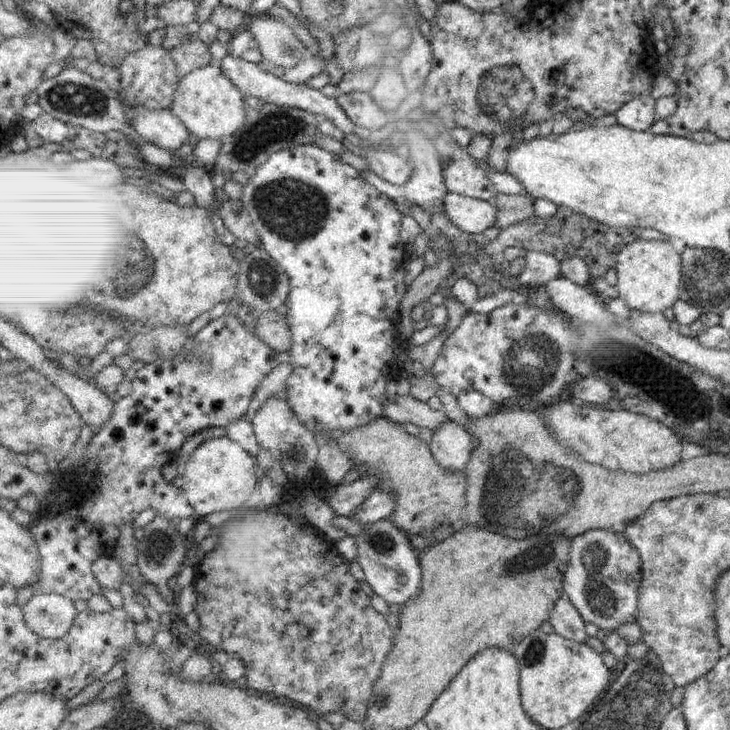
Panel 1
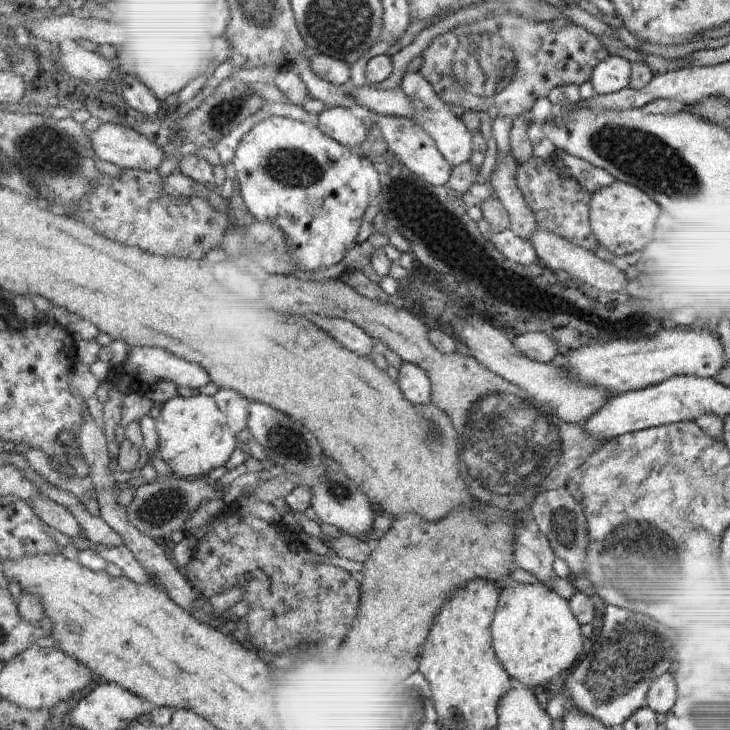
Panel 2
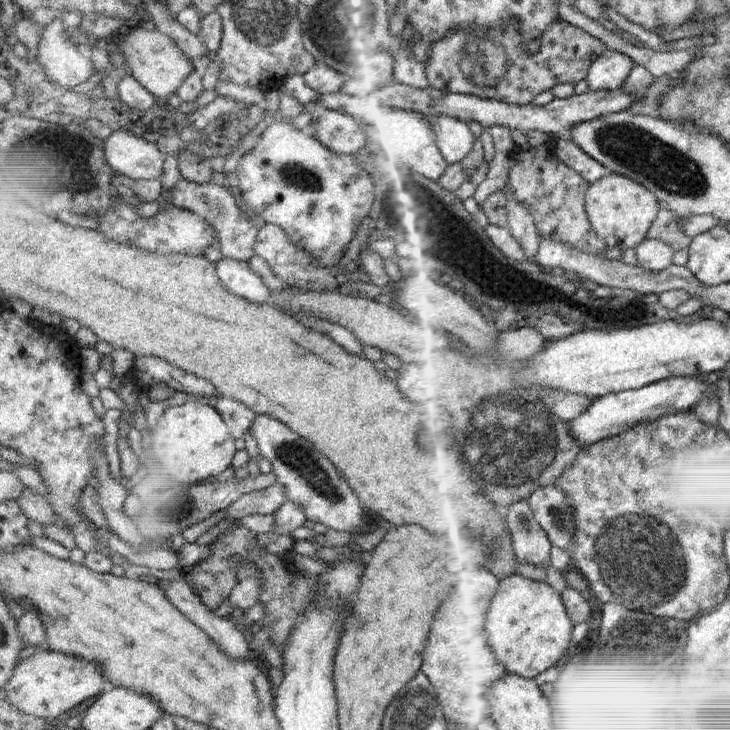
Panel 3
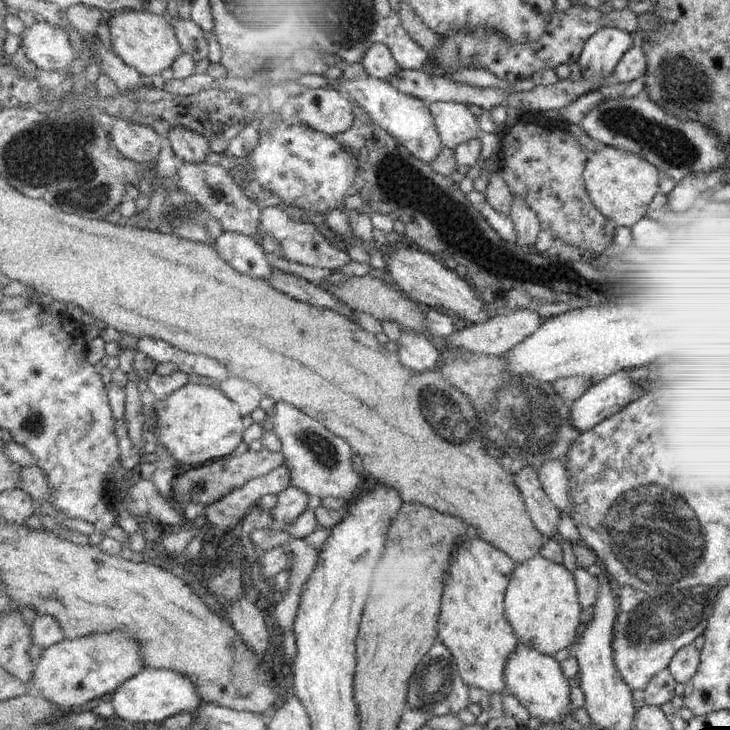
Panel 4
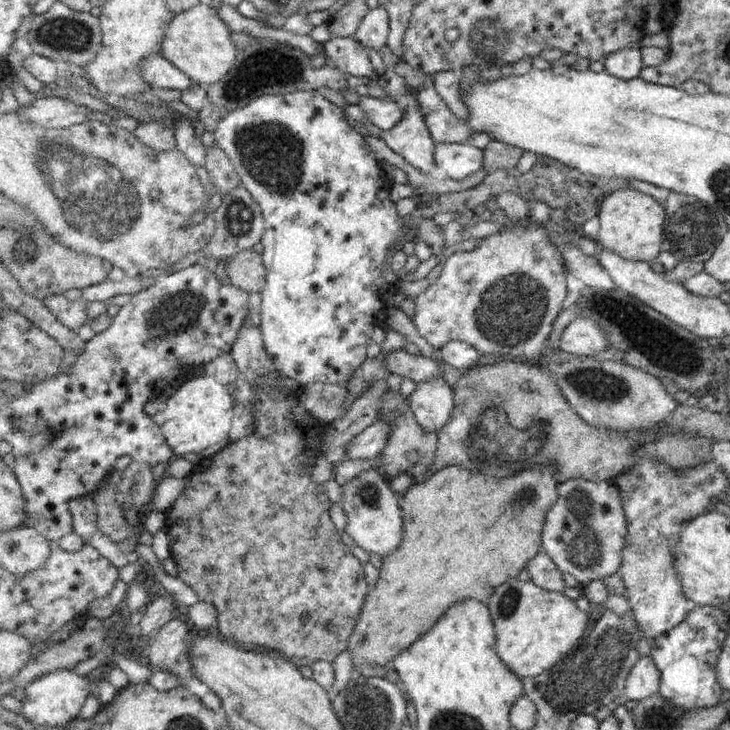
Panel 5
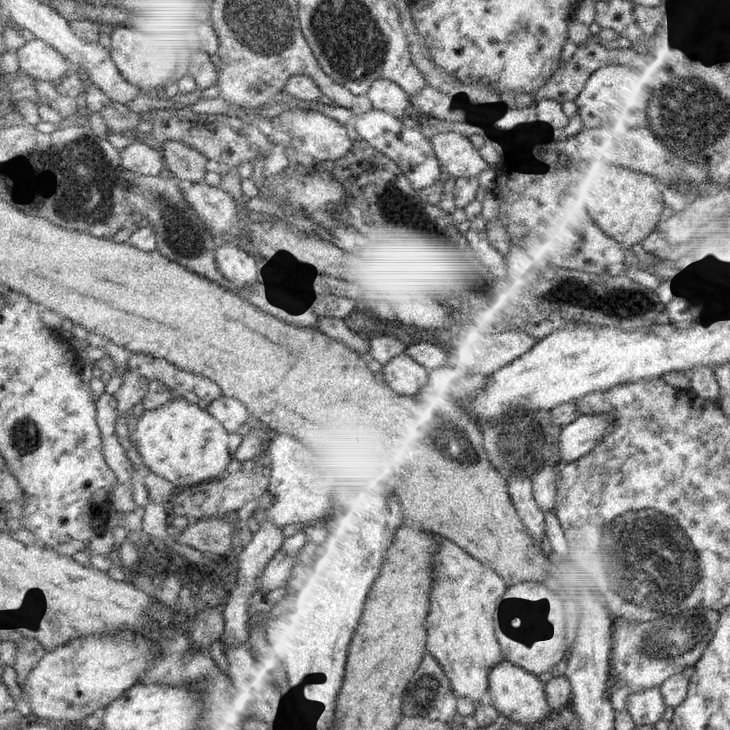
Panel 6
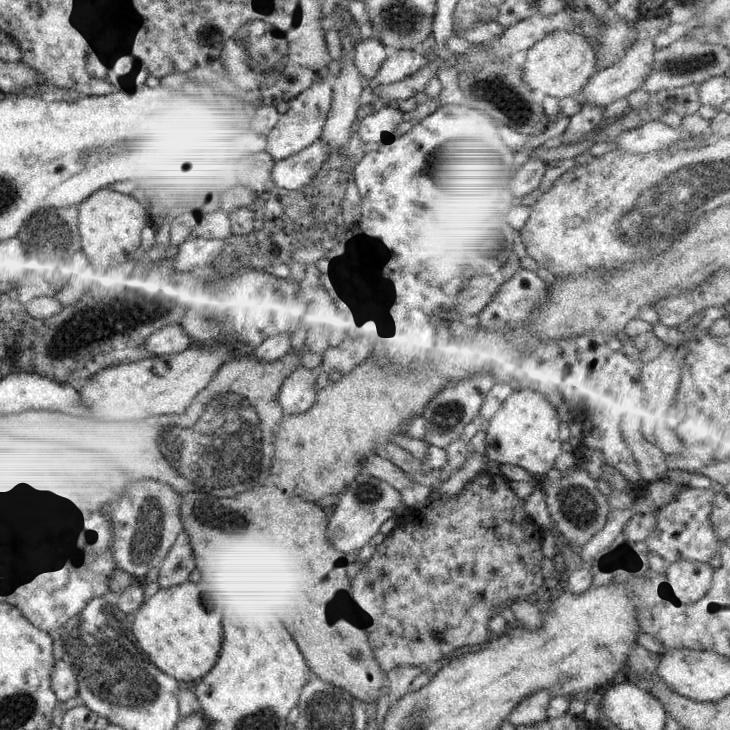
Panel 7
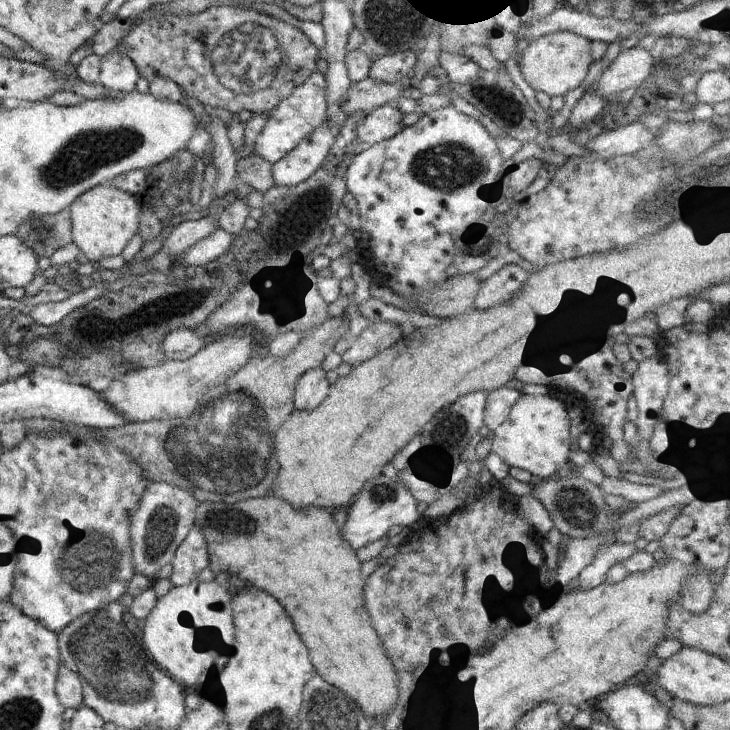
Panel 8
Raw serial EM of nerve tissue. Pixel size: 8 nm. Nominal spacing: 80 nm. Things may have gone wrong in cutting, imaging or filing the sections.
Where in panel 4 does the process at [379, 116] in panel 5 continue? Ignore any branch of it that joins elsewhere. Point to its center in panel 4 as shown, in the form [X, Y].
[326, 110]

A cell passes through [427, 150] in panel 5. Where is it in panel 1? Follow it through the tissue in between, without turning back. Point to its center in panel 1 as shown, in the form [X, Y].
[427, 188]

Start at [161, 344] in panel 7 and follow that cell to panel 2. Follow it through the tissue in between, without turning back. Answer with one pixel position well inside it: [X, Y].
[624, 366]

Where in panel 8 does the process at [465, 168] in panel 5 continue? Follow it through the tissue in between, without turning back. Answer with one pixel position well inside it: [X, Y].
[307, 155]

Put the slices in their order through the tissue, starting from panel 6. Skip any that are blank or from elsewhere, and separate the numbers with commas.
6, 4, 3, 2, 8, 7, 1, 5

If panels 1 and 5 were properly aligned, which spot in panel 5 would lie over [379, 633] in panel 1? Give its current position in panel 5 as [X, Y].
[353, 577]

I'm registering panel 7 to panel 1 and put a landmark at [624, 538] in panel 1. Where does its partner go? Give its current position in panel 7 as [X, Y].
[116, 489]

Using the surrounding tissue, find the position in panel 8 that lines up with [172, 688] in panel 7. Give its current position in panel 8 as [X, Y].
[179, 690]

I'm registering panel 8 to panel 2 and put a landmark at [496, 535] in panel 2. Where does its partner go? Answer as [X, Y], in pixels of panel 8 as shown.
[233, 535]

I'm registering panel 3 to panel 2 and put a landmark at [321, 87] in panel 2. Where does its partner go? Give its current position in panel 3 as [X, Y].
[322, 93]

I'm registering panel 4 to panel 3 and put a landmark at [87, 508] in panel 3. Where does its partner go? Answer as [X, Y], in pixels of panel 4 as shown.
[96, 493]

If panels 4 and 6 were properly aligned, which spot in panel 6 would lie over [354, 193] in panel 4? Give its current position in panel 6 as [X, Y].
[351, 219]

